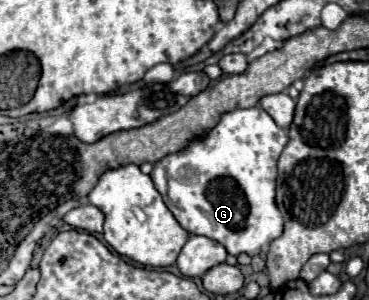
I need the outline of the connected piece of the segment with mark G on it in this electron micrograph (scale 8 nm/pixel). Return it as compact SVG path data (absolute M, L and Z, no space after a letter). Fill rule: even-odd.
M254 106L254 108L238 108L238 110L232 110L232 112L228 112L228 114L222 114L218 126L216 126L214 130L210 130L210 134L208 134L202 142L192 142L186 150L182 150L182 152L178 152L178 154L170 154L170 156L166 156L164 160L156 162L156 164L154 164L154 172L152 172L150 176L152 176L152 180L154 180L154 186L162 192L162 196L164 196L164 200L166 200L170 212L174 214L174 218L176 218L176 220L180 222L180 226L186 228L190 234L198 234L198 236L206 236L206 238L218 240L218 242L228 250L228 254L232 254L232 256L240 256L240 254L258 256L266 246L270 246L272 240L276 240L278 236L282 236L282 226L284 226L284 222L282 222L282 214L280 214L280 210L278 210L278 206L276 206L274 194L276 194L276 162L278 162L278 156L280 156L282 148L288 144L288 140L290 140L290 138L288 138L288 132L286 132L284 128L280 128L262 108L256 108L256 106Z

